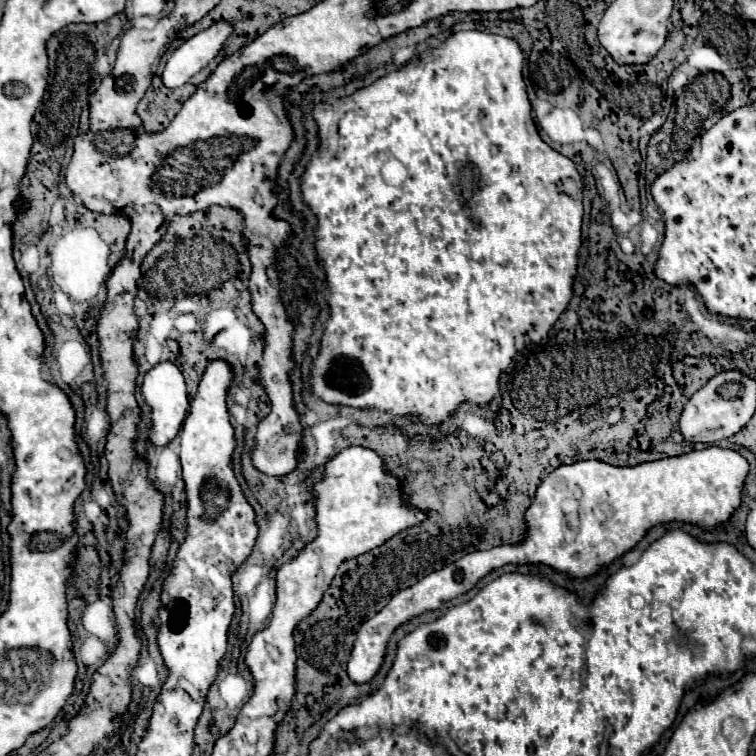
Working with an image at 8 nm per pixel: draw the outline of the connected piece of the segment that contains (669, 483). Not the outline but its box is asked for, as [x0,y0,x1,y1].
[347,447,748,684]

